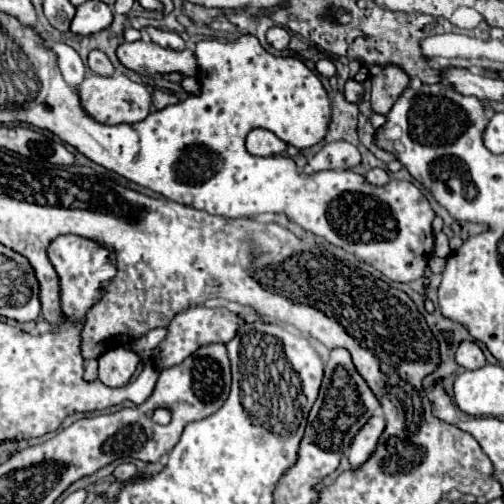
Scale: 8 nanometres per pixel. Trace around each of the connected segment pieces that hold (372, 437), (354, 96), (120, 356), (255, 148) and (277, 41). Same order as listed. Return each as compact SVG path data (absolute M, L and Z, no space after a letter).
M376 411L376 415L360 429L360 433L354 437L350 451L348 451L348 459L352 469L360 467L360 463L366 463L372 457L372 451L376 451L376 443L380 439L380 435L384 433L386 421L384 421L384 413Z
M348 79L346 87L344 87L344 95L346 95L346 101L358 103L362 99L362 85L358 81L354 81L354 79Z
M116 347L116 349L106 351L98 361L100 361L98 379L108 387L122 387L134 375L140 357L134 351Z
M252 129L246 137L246 149L252 155L258 157L270 157L270 155L280 155L286 151L286 143L278 139L272 131L268 129Z
M272 27L268 33L266 33L266 39L268 39L268 43L274 47L274 49L278 49L278 51L284 51L284 49L288 49L288 41L290 41L290 33L284 29L284 27Z

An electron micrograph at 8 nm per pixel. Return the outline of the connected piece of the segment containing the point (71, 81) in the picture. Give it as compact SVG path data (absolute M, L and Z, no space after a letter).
M42 31L42 37L46 39L46 45L58 55L58 65L60 65L60 71L62 71L66 83L68 83L70 87L78 89L80 83L82 83L84 77L86 77L86 67L84 67L80 55L78 55L72 47L68 47L68 45L64 45L64 43L54 43L52 39L48 39L48 35L46 35L44 31Z

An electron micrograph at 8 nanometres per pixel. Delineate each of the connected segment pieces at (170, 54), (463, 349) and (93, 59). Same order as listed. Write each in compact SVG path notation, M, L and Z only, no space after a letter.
M134 41L122 43L118 47L118 59L124 67L136 73L180 73L180 75L196 75L198 65L194 65L194 53L190 49L174 51L164 49L152 41Z
M462 341L456 349L456 363L464 369L478 369L486 363L482 349L472 341Z
M90 51L88 55L88 67L98 75L112 75L114 67L108 61L108 57L102 51Z

